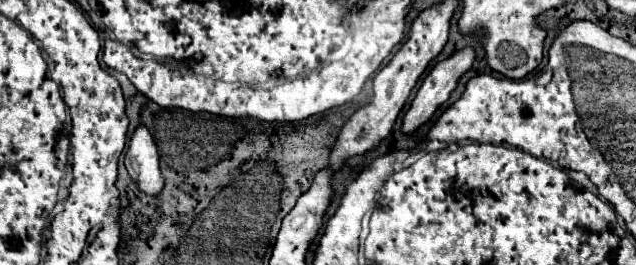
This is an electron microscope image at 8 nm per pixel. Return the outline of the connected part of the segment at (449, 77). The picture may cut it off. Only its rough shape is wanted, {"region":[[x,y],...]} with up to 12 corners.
{"region":[[473,47],[433,65],[423,79],[403,133],[429,121],[471,69]]}

